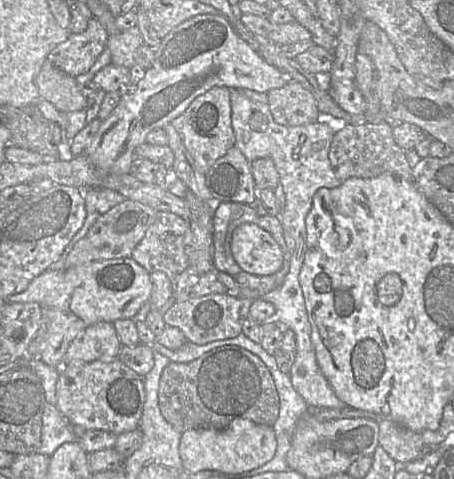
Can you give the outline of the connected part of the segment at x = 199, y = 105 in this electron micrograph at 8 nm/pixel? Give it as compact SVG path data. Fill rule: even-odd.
M213 87L197 97L185 112L170 123L181 136L197 168L206 175L214 163L235 146L230 89Z

